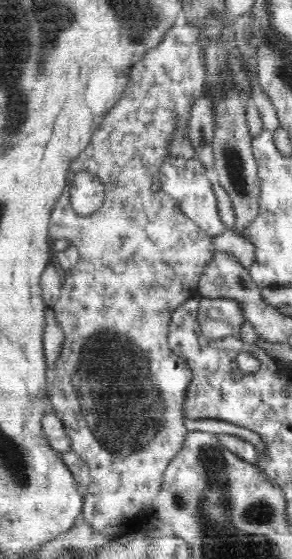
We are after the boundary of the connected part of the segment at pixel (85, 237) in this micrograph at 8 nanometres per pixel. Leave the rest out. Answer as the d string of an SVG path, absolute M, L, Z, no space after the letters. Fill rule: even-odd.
M182 20L177 21L163 36L155 48L148 50L145 56L138 60L130 68L130 81L123 91L122 97L106 112L101 114L101 120L91 137L89 145L78 154L77 158L70 164L67 178L67 189L63 196L59 197L57 204L50 214L49 234L52 239L65 238L76 246L79 254L79 262L73 268L66 271L65 281L62 283L59 298L51 307L50 311L54 313L64 332L63 351L59 361L53 367L51 380L47 386L47 394L50 400L51 411L61 419L65 427L65 432L71 439L72 450L89 465L91 483L83 497L83 510L81 516L88 522L88 525L99 534L111 538L112 540L124 534L133 534L143 528L148 519L155 513L153 502L159 489L163 485L164 475L168 464L173 457L182 449L186 439L188 429L184 425L183 406L186 399L186 390L191 383L193 374L189 369L186 361L183 361L177 354L171 351L168 344L168 330L173 311L183 304L189 298L199 294L199 280L205 272L205 266L209 264L216 250L208 235L200 226L197 226L193 220L187 218L180 211L180 206L175 203L160 186L160 168L163 164L169 146L173 142L177 125L187 125L189 122L192 106L194 102L205 93L205 78L207 65L202 50L203 23L187 23ZM87 171L94 174L103 183L104 201L97 212L87 216L81 216L73 212L70 205L69 192L73 179L80 172ZM119 334L129 340L129 344L119 344Z

